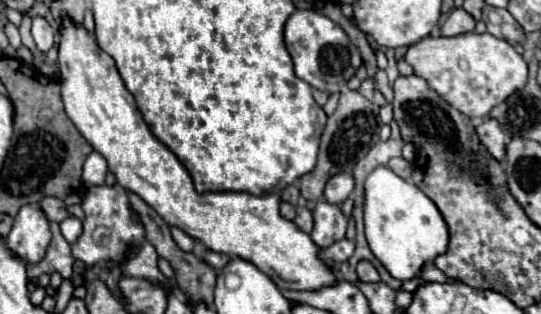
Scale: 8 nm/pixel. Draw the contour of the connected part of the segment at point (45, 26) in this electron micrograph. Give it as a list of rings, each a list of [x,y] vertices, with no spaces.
[[[32,17],[32,37],[42,53],[54,45],[54,29],[44,17]]]

